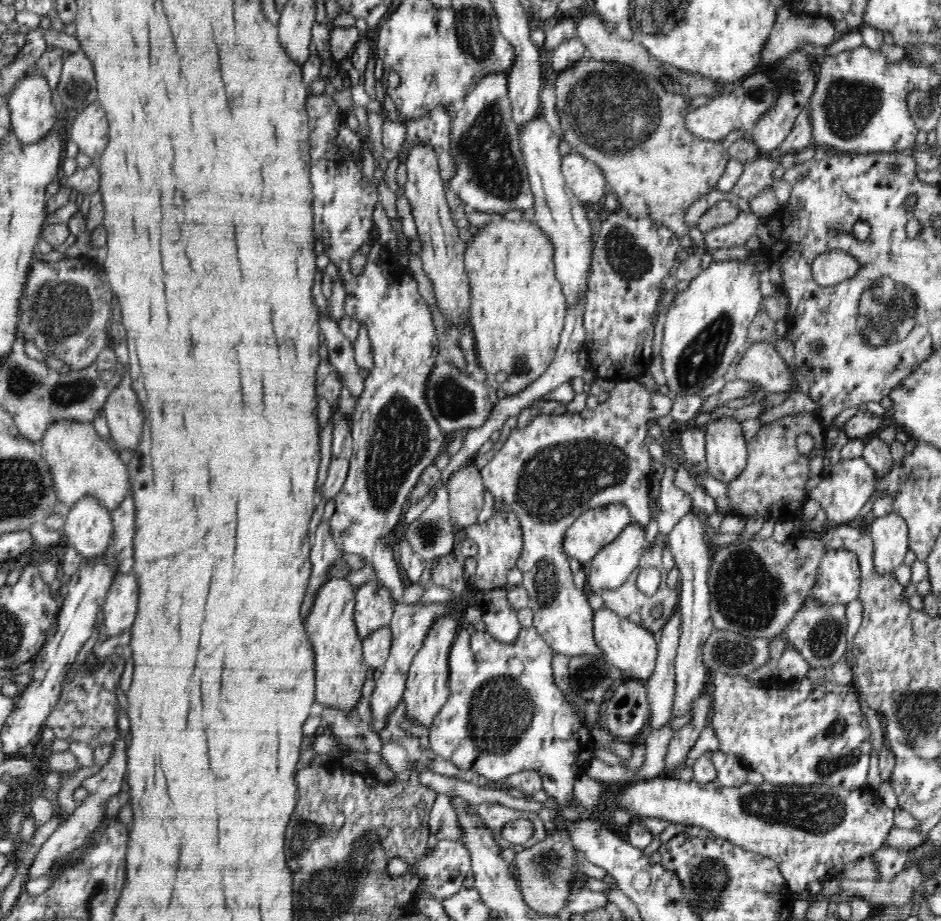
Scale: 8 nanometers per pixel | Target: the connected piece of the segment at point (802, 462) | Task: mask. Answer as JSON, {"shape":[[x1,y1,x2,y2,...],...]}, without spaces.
{"shape":[[805,412,786,415,775,422,764,423,756,435,747,442,748,456,744,470,726,485,726,494,728,500,730,500,730,509,732,509,731,514,746,518,760,516,765,520,774,518,777,522,796,522,803,514,803,507,806,503,804,500,804,487,808,480,808,466,810,466,810,457,801,454,796,449,796,438,800,434,810,434,814,442,811,456,820,457,828,445,826,431,821,427,817,415]]}

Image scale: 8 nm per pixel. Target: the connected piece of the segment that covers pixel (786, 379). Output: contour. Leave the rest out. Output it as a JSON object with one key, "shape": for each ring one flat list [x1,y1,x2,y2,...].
{"shape":[[768,341,750,344,741,359,734,363,732,376,743,381,756,382,764,388,764,394,792,393,794,373]]}

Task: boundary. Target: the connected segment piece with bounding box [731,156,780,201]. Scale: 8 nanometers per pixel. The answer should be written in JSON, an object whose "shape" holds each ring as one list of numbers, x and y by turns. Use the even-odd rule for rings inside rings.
{"shape":[[775,156,760,158,743,165,744,172,731,191,747,201,753,199,762,188,771,187,773,172,780,166]]}

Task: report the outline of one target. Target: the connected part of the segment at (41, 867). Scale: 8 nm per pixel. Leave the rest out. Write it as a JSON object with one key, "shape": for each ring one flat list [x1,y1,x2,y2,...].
{"shape":[[116,708,118,713,118,734,119,738,113,744,113,753,108,762,100,768,99,772,83,780,83,787,88,791,87,797,75,808,72,815,60,824,60,826,49,836,49,838,40,846,36,857,34,858,30,868,27,870,27,877,23,884,38,876,44,876,51,872,50,868,56,864,56,860,62,860,75,848,84,845,92,832,96,832,104,820,104,806,106,802,121,792,122,780,127,770,127,756,124,752,125,740,127,732,129,732,130,721,129,717,122,713,121,708]]}

